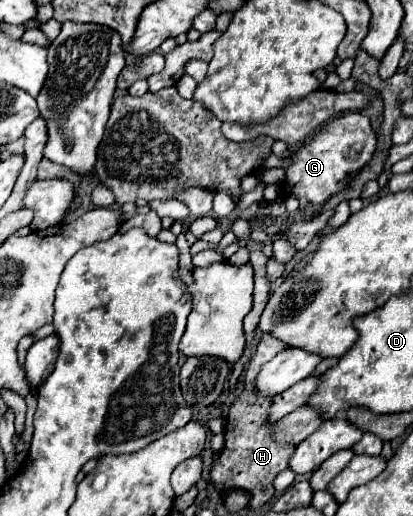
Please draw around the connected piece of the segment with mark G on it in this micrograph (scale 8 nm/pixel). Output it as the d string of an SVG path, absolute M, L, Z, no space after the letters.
M360 111L343 113L341 117L329 121L307 145L303 145L297 155L293 157L293 163L287 167L287 179L281 187L283 195L295 195L305 207L305 203L313 203L315 209L319 209L327 197L341 191L349 179L345 179L349 173L359 171L371 161L371 155L375 151L375 131L369 117Z

